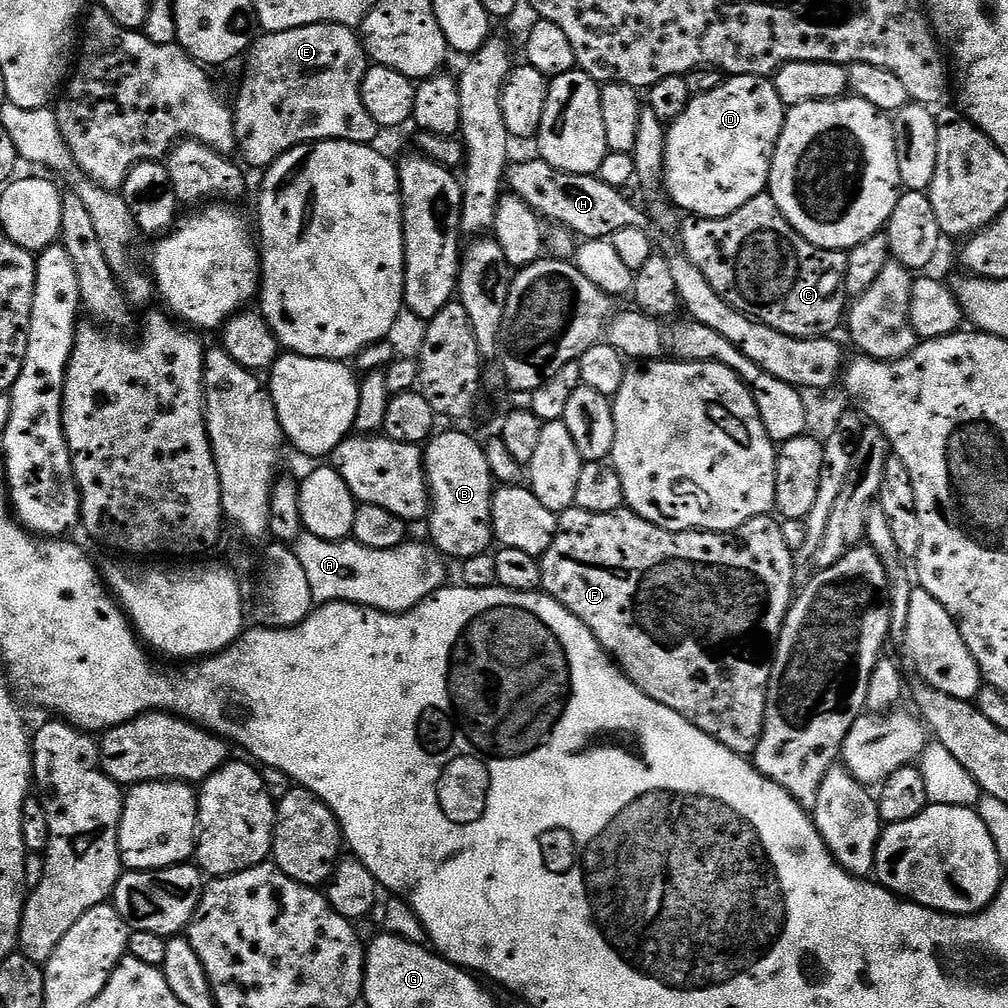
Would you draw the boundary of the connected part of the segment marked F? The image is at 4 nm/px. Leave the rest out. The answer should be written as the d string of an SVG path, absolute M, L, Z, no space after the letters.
M573 506L559 513L556 537L550 550L546 550L543 556L539 557L539 563L540 588L547 595L553 596L562 606L566 606L570 614L578 617L592 631L597 642L605 652L614 657L625 676L634 686L638 686L638 690L642 690L642 694L682 714L682 718L698 726L698 730L713 736L719 744L726 746L731 752L736 752L745 758L755 753L764 729L764 711L772 673L772 661L776 658L776 644L784 629L784 619L788 616L788 609L792 607L794 599L792 579L795 578L798 570L794 552L786 544L781 521L775 515L754 518L740 528L735 528L733 532L671 532L646 522L646 518L642 518L627 506L613 512L587 512Z

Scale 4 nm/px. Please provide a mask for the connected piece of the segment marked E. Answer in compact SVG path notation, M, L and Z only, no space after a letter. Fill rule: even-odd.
M311 24L294 30L264 32L255 37L246 53L247 60L248 69L236 96L232 121L239 159L249 169L267 170L278 157L300 144L314 144L318 140L349 140L355 144L375 141L378 135L376 123L370 118L366 106L356 102L351 108L343 100L345 96L359 97L362 78L370 67L361 37L353 29L341 24ZM334 78L340 80L336 89Z

